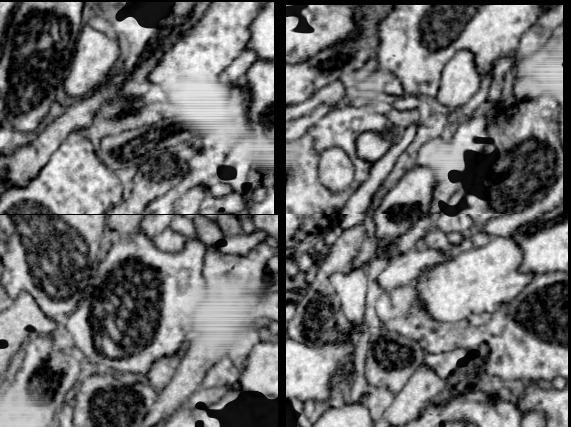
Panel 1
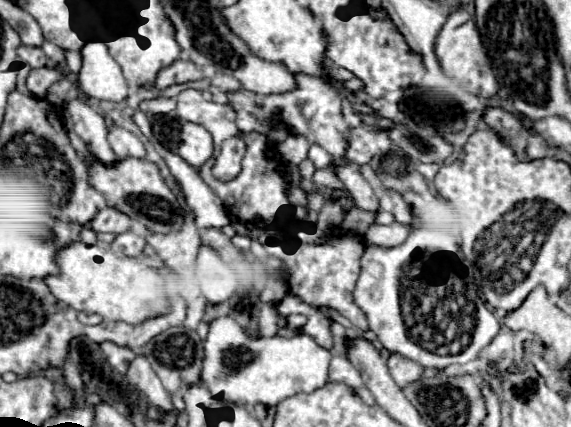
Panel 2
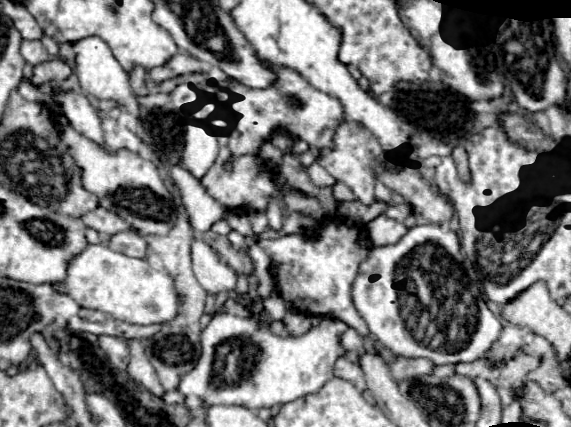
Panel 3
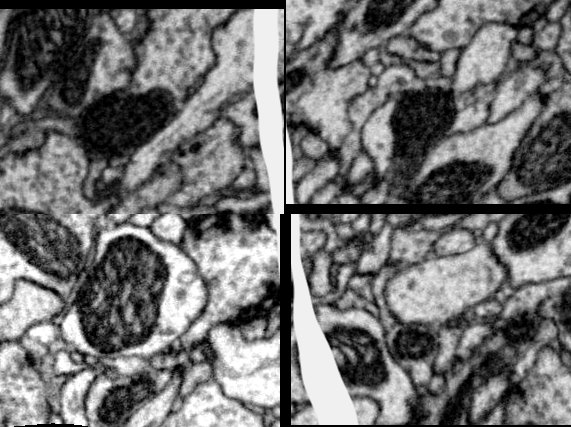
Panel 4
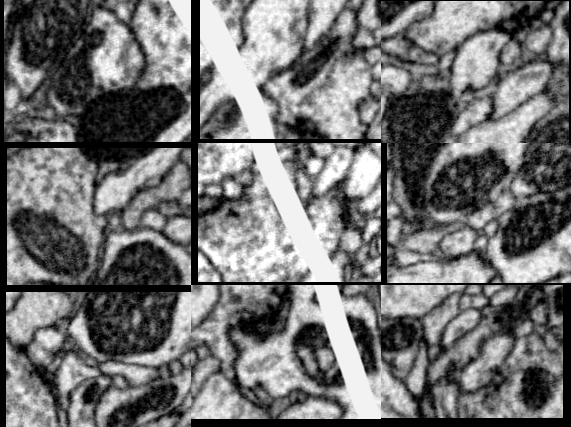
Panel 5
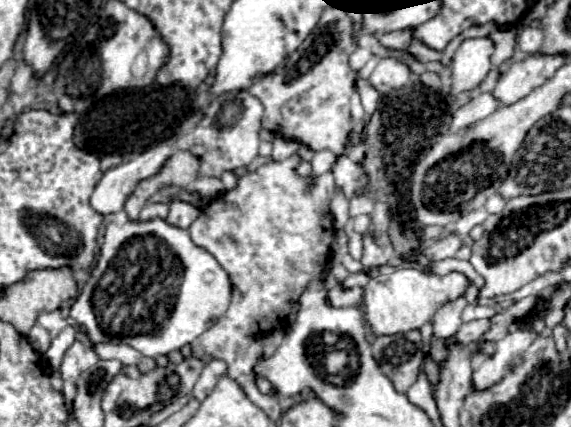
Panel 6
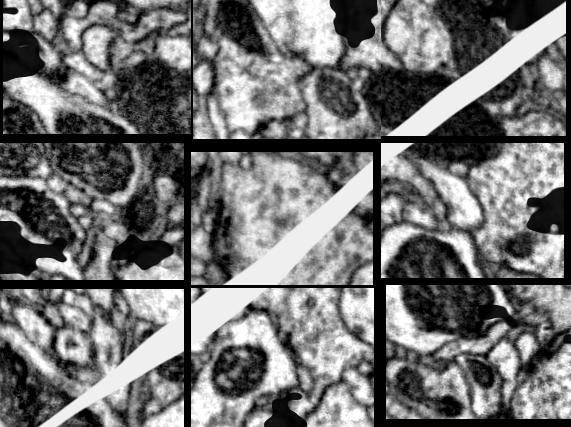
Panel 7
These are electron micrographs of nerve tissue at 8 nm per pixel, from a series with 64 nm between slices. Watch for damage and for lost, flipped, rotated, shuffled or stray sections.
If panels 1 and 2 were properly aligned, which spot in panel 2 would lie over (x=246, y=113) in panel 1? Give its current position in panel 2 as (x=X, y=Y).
(x=312, y=111)

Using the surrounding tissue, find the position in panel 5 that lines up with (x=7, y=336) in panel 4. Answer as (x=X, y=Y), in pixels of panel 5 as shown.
(x=12, y=346)

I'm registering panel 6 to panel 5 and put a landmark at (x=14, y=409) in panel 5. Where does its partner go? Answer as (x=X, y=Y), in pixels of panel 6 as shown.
(x=17, y=398)

